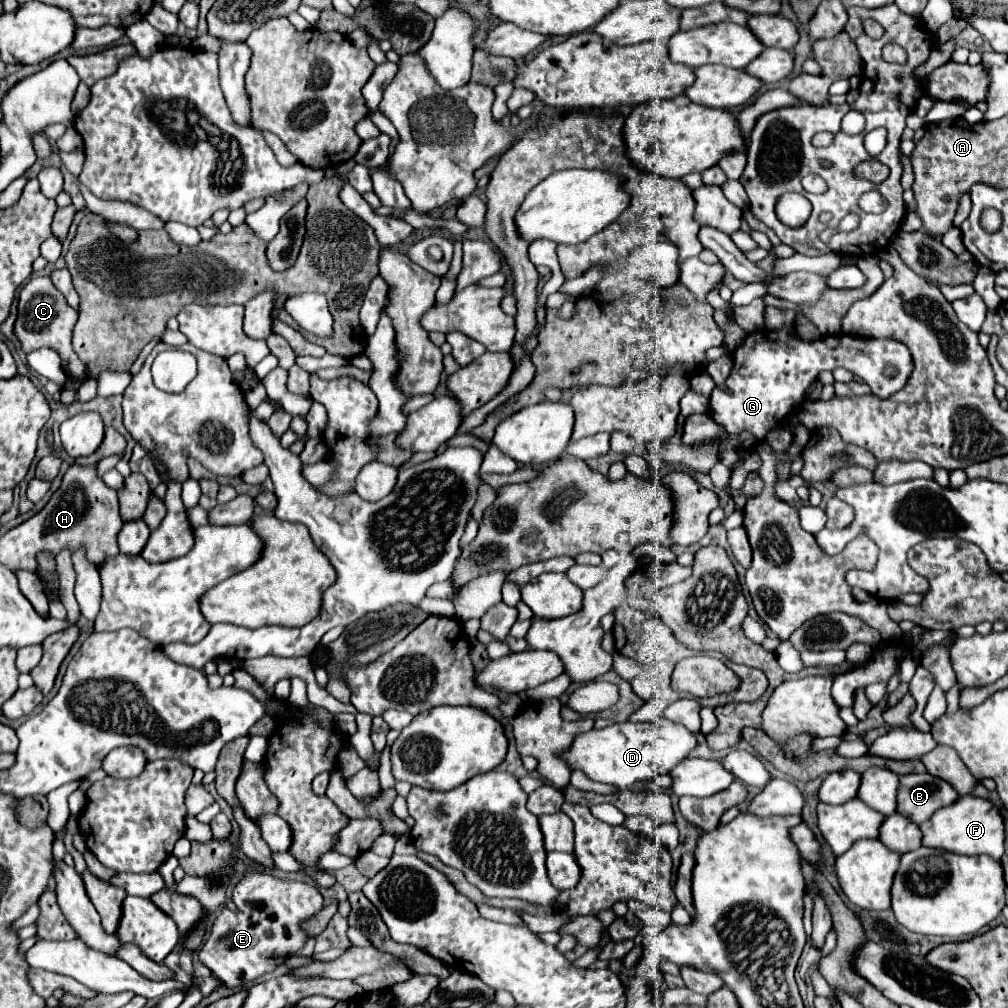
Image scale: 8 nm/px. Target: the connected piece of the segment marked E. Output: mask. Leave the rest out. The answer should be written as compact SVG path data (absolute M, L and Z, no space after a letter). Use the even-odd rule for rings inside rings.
M257 869L243 873L231 899L237 909L225 907L217 915L203 947L197 951L199 961L219 981L223 981L223 987L229 989L271 973L285 963L285 959L299 951L309 939L309 933L301 927L301 923L309 921L323 909L323 895L315 885L279 879Z

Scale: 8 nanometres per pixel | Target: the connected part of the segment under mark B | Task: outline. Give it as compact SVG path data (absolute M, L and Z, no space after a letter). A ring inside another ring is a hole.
M929 773L903 775L897 791L897 813L921 825L937 809L951 805L957 797L957 791L949 783Z

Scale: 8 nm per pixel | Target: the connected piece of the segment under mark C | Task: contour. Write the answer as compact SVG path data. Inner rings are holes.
M33 277L19 293L19 307L17 307L17 321L15 321L15 335L21 341L21 349L25 353L33 353L41 347L49 347L57 351L61 357L61 367L67 377L71 379L87 379L87 365L75 355L71 347L71 331L79 319L79 313L65 301L65 297L53 287L49 277Z

